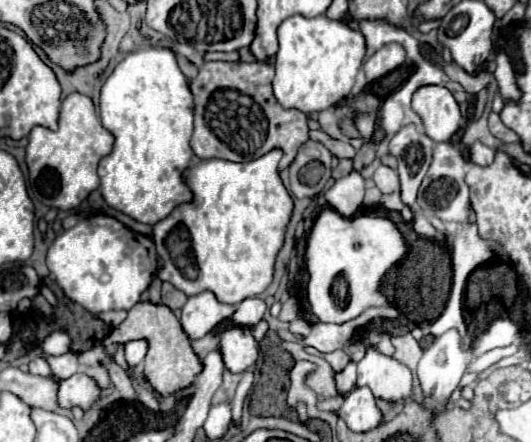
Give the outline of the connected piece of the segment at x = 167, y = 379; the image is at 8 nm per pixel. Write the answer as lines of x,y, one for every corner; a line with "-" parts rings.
138,303
128,311
128,317
112,329
112,333
104,339
104,345
110,343
128,343
132,339
146,339
148,341
148,355
144,359
144,375
152,383
152,387
162,395
174,395
194,383
194,377
204,369
202,361
194,353
190,339
186,337
180,321
174,317
174,313
164,305
152,305

